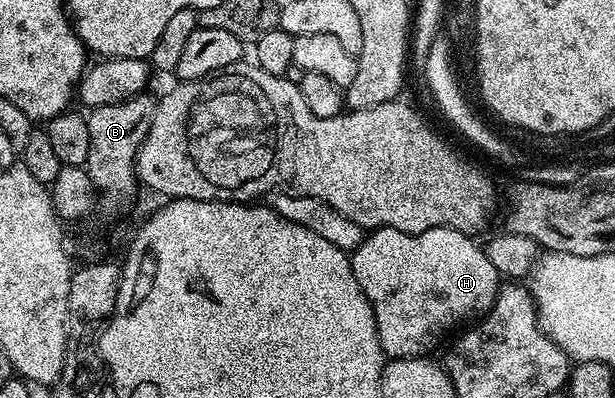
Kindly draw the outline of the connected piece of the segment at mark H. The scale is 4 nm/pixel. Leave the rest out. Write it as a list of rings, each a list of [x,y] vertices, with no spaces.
[[[380,228],[365,236],[360,247],[351,252],[350,266],[373,307],[377,335],[387,358],[427,356],[448,331],[479,320],[491,309],[498,297],[502,276],[475,241],[469,234],[454,228],[430,228],[420,233]]]

